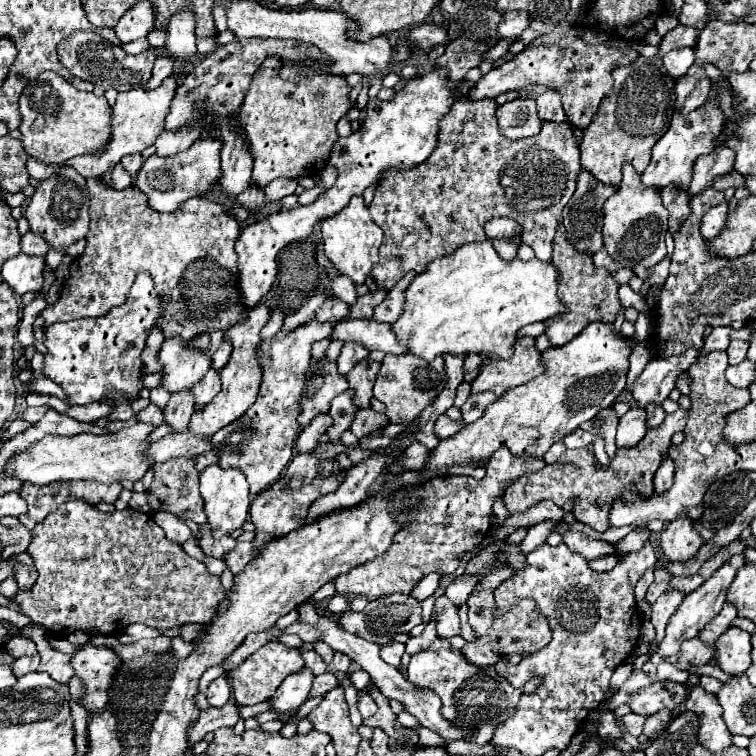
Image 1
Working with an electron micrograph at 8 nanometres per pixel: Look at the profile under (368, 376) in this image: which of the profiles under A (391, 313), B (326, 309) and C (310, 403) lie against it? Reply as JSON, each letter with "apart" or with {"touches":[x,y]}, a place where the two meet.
{"A":"apart","B":"apart","C":{"touches":[347,381]}}

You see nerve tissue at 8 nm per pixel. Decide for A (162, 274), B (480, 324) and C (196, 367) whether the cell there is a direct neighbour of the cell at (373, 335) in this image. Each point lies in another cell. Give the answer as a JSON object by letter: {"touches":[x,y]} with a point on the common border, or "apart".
{"A":"apart","B":{"touches":[399,340]},"C":"apart"}

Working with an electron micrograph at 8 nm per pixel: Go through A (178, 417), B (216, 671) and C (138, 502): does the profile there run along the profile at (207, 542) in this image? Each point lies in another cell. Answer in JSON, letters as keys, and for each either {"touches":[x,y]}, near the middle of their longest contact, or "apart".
{"A":"apart","B":"apart","C":"apart"}

